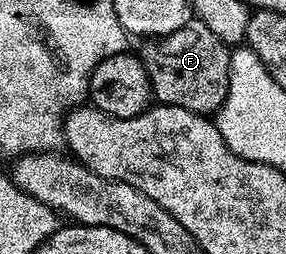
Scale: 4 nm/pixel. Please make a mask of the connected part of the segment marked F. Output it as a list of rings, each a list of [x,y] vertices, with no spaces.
[[[193,20],[186,27],[180,28],[171,34],[163,34],[157,39],[159,42],[150,42],[143,50],[140,57],[150,73],[150,88],[153,97],[163,106],[179,106],[190,110],[194,114],[213,115],[224,104],[230,87],[230,56],[231,47],[212,32],[205,22]]]

